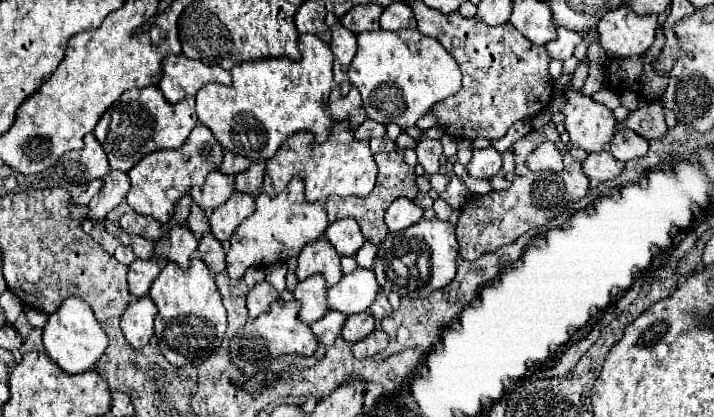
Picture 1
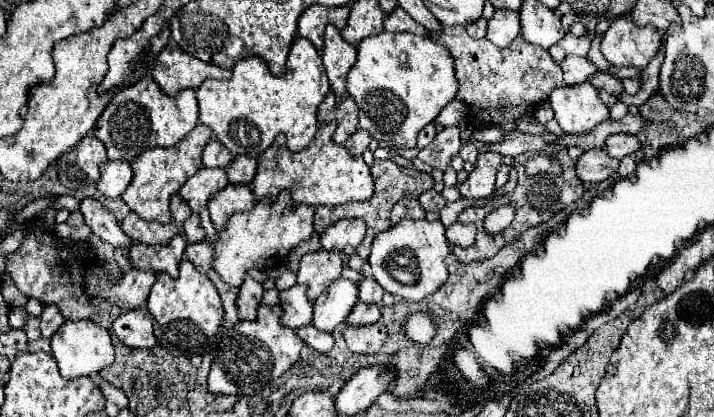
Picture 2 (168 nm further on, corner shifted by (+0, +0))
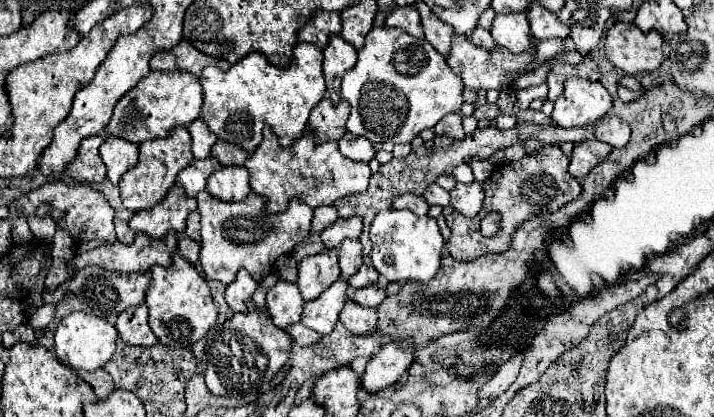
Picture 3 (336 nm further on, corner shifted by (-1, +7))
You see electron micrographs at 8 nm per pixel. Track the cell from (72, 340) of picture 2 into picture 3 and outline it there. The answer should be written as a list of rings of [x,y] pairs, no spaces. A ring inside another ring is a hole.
[[[70,313],[58,323],[54,333],[56,357],[74,369],[94,371],[112,359],[116,351],[116,337],[118,337],[116,327],[108,323],[104,317],[96,317],[90,313]]]

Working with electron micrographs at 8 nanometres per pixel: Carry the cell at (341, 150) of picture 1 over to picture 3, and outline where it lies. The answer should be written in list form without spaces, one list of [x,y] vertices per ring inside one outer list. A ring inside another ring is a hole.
[[[270,129],[264,131],[262,143],[248,157],[244,167],[250,173],[250,189],[256,195],[266,199],[268,213],[284,211],[292,197],[298,197],[312,209],[316,209],[320,205],[332,205],[336,199],[340,199],[344,195],[364,191],[368,187],[368,179],[372,175],[368,163],[348,161],[336,149],[334,141],[316,145],[312,131],[304,133],[304,137],[298,139],[296,143],[292,143],[290,147],[280,147],[276,141],[276,135]]]

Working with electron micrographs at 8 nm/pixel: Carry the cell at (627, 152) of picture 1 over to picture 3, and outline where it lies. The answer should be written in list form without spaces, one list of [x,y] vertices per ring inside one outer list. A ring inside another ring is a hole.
[[[606,115],[594,127],[594,135],[612,147],[624,147],[630,141],[630,127],[618,115]]]

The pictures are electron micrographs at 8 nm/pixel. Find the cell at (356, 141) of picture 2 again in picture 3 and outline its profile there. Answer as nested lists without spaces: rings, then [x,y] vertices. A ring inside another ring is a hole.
[[[346,133],[338,141],[338,149],[350,161],[364,161],[364,163],[368,163],[376,155],[376,149],[372,147],[372,143],[366,137],[356,137],[352,133]]]

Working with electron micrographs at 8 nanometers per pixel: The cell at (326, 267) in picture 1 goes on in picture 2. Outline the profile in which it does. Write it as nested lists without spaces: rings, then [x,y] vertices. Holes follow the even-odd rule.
[[[321,248],[301,258],[299,272],[297,272],[297,284],[305,284],[309,288],[307,296],[315,300],[333,280],[339,278],[341,270],[343,270],[343,260],[339,258],[339,252]]]

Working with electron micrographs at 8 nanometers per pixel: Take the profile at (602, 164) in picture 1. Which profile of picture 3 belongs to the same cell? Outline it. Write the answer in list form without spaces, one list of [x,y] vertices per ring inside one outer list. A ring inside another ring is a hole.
[[[596,139],[576,143],[574,151],[570,155],[568,173],[576,179],[586,177],[590,173],[590,169],[596,167],[596,163],[604,161],[610,151],[612,151],[612,147],[608,143],[602,143],[602,141],[596,141]]]

